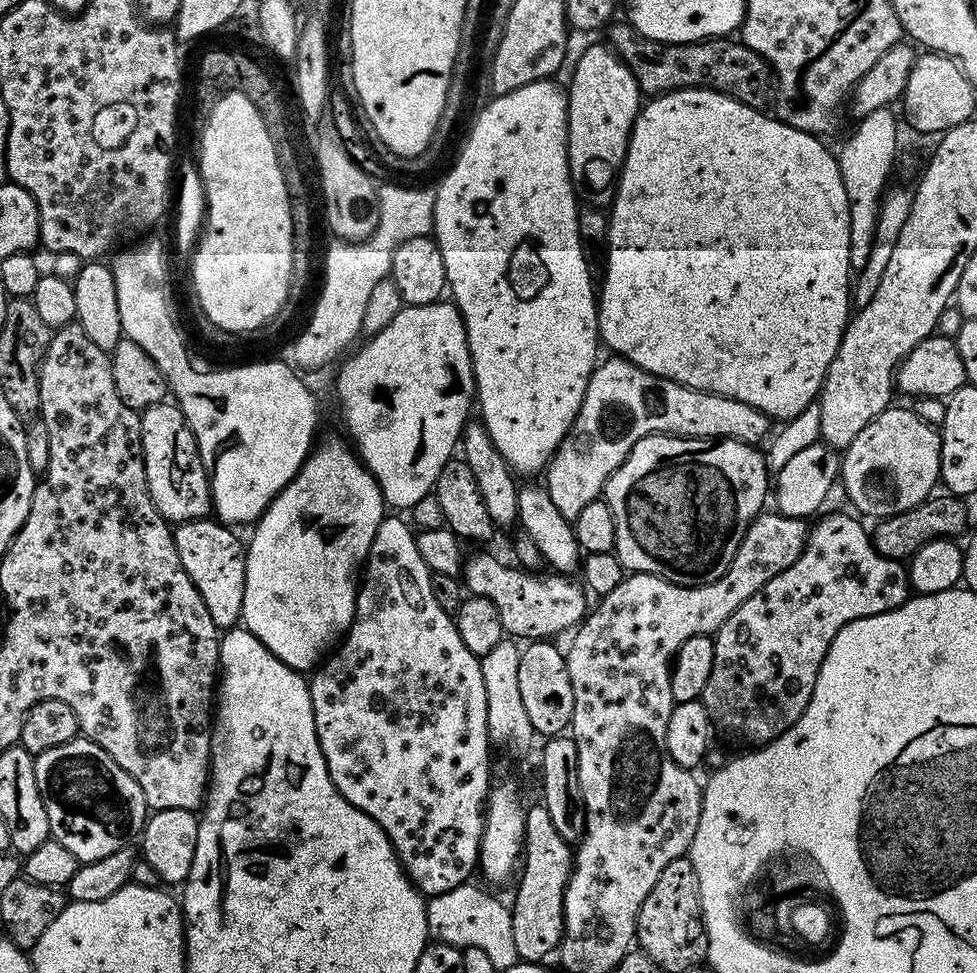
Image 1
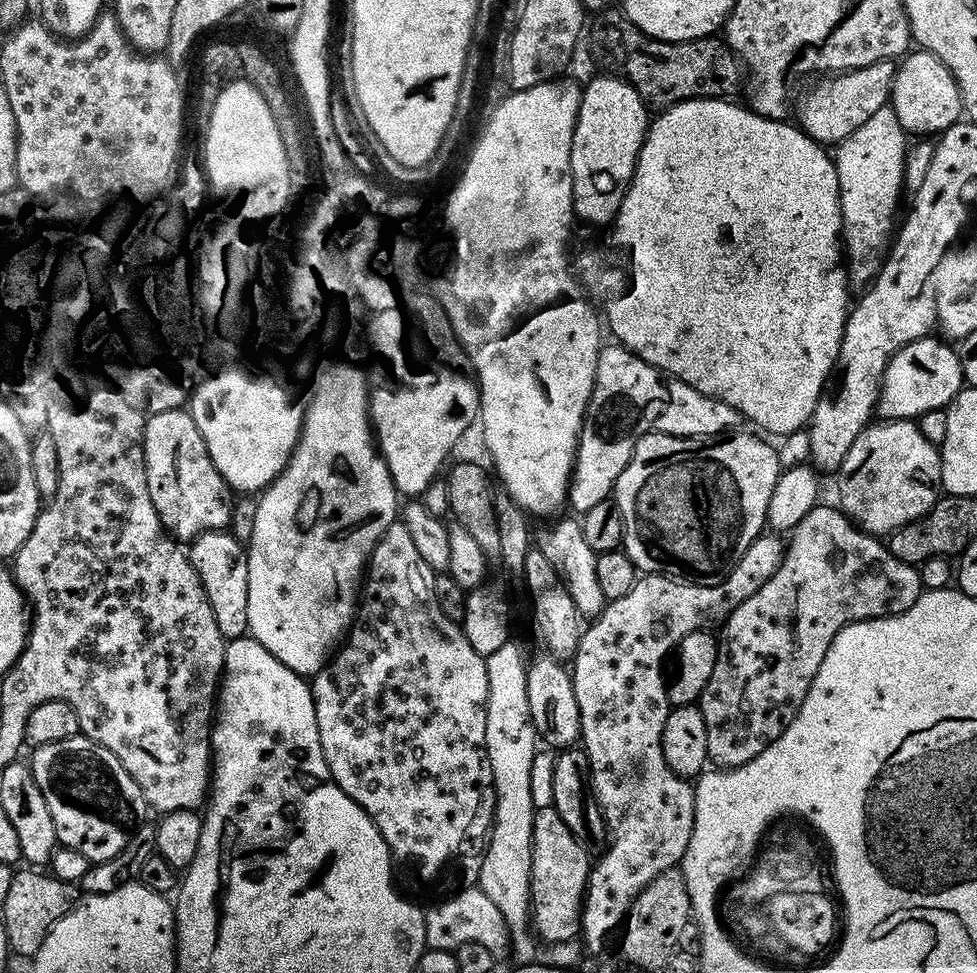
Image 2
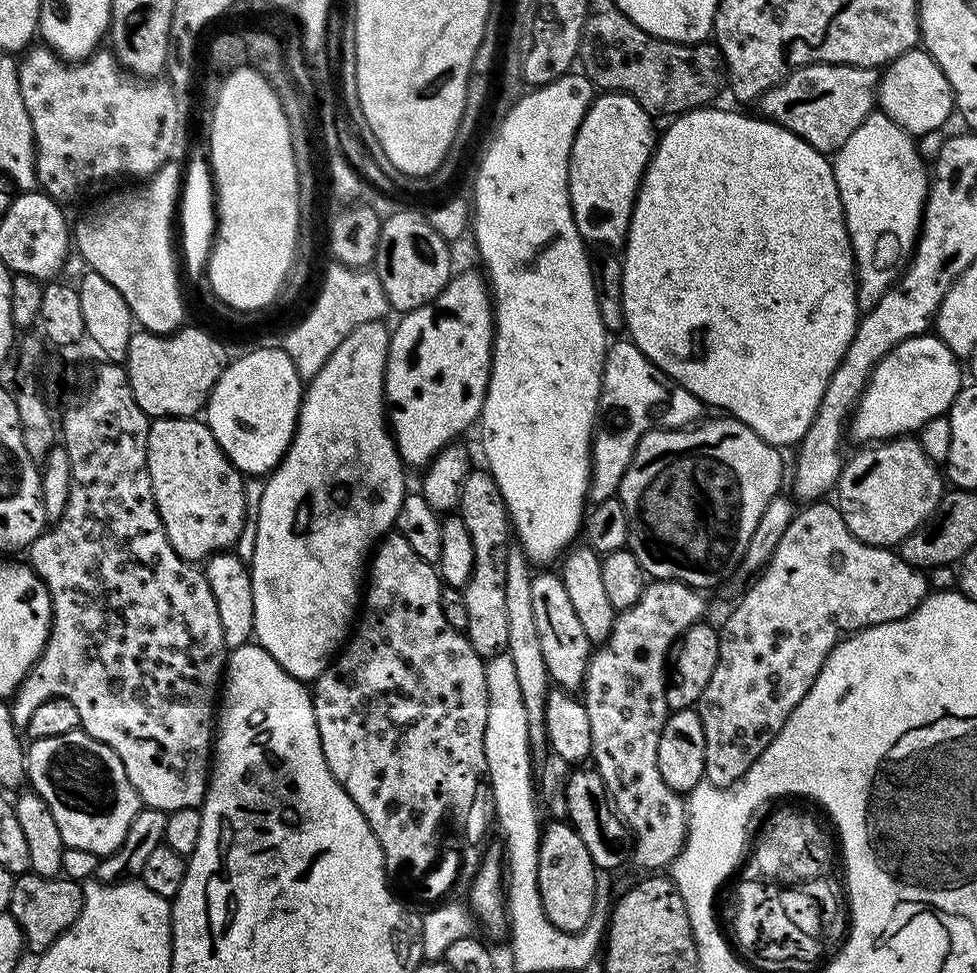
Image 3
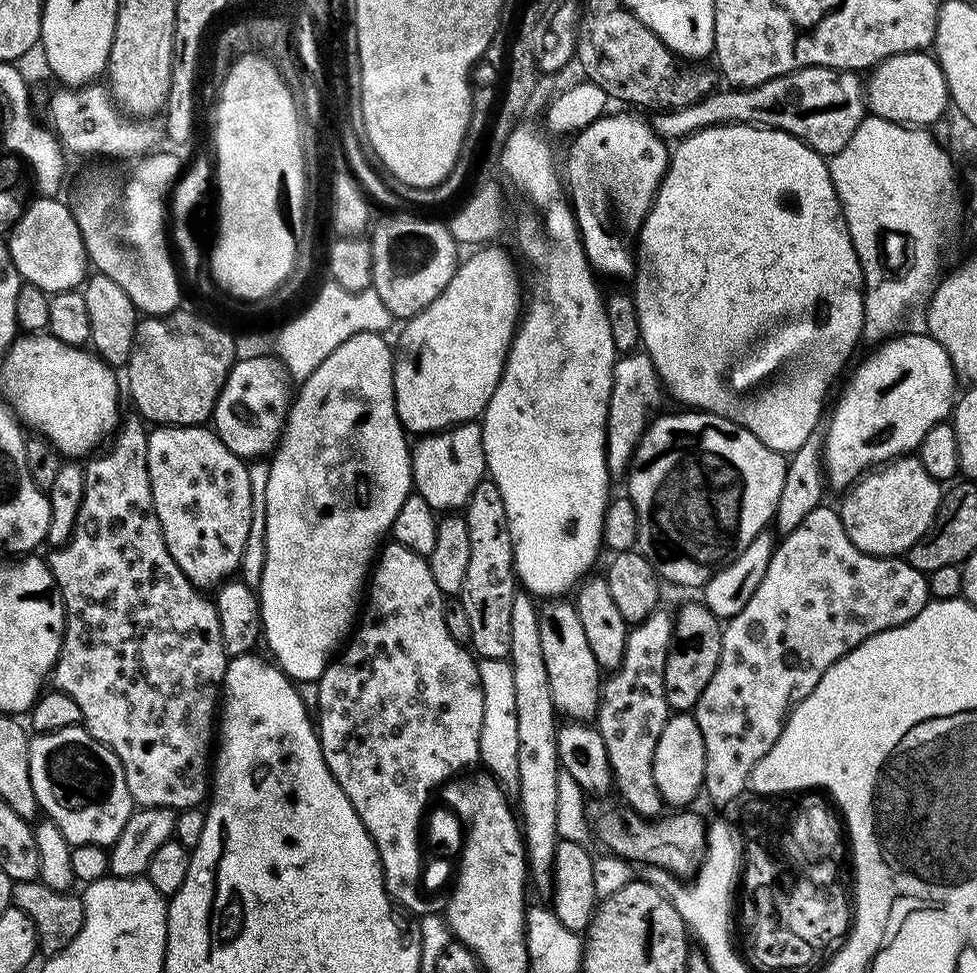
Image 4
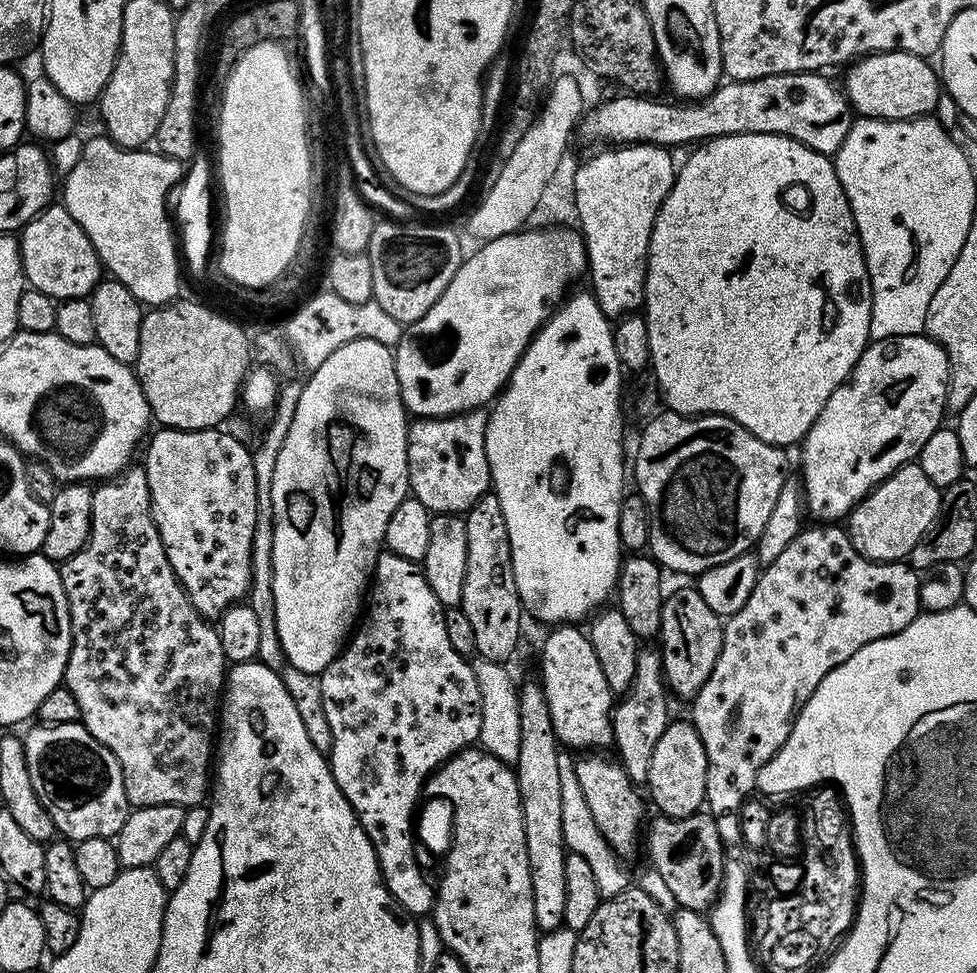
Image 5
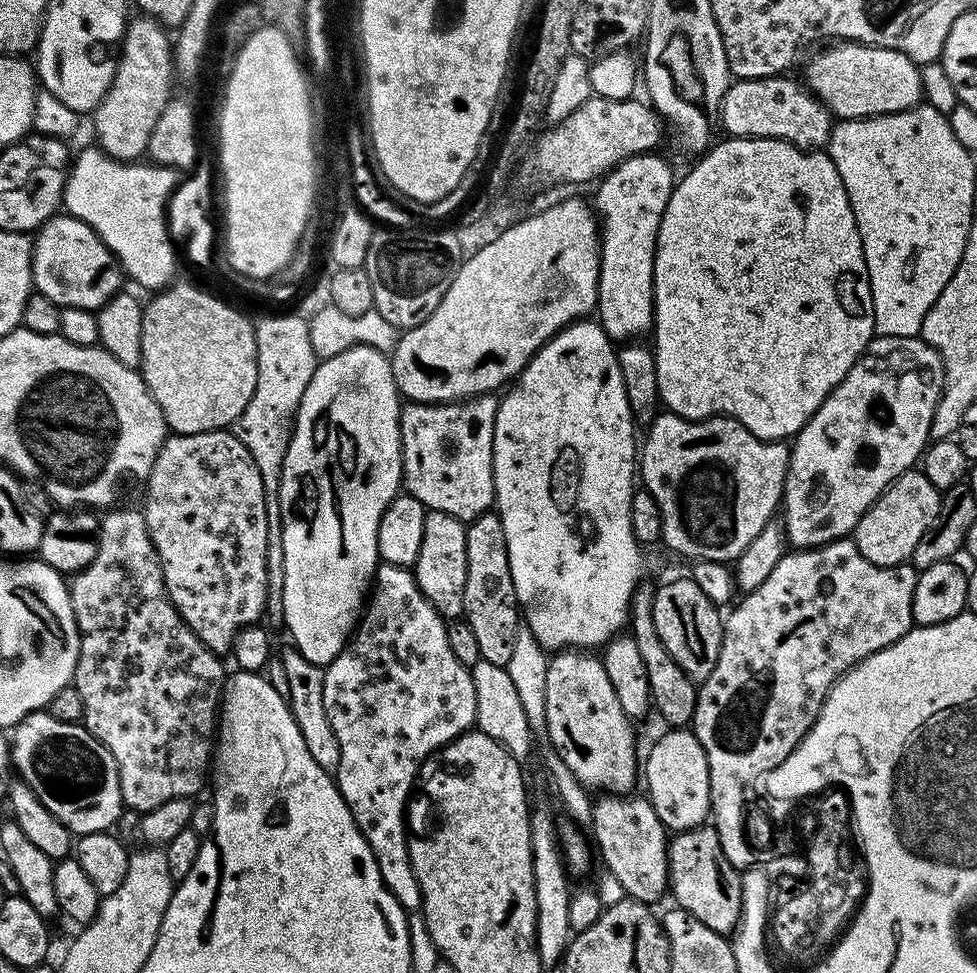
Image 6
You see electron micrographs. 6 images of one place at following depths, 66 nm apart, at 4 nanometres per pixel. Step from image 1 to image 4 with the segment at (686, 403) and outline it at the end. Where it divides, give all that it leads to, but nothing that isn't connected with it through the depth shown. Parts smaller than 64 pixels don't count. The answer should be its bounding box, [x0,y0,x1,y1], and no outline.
[608,350,662,477]

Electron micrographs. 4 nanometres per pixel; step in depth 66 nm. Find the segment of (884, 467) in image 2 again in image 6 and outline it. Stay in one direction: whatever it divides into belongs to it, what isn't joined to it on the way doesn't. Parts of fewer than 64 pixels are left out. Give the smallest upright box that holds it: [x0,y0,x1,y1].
[854,470,941,566]

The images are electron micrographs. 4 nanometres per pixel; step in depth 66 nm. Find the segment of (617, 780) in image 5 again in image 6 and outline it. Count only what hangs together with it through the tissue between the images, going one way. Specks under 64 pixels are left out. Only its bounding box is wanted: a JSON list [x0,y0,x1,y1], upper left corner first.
[591,795,669,906]

